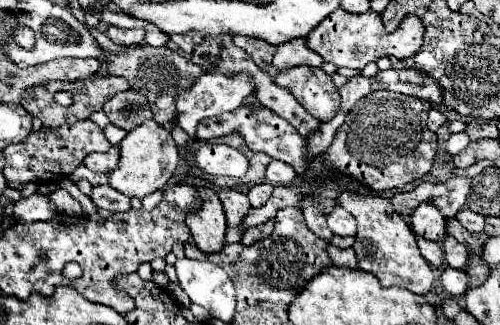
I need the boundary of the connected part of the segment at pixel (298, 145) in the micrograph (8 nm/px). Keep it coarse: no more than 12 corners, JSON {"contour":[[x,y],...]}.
{"contour":[[257,104],[201,120],[197,138],[239,132],[251,150],[291,164],[311,162],[303,138]]}

